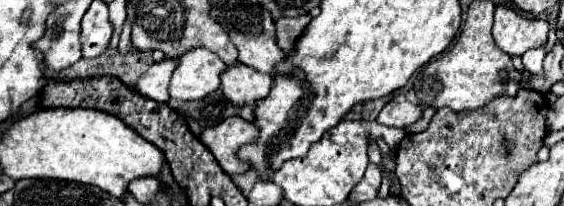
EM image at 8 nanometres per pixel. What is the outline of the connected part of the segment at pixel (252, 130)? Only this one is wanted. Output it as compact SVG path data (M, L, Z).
M240 116L226 118L218 126L208 126L200 132L202 144L214 154L226 174L244 174L248 170L248 166L236 158L236 152L242 144L254 142L256 136L256 126Z

